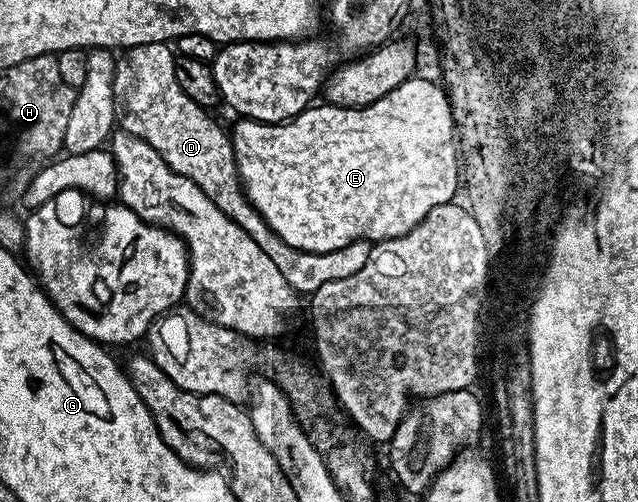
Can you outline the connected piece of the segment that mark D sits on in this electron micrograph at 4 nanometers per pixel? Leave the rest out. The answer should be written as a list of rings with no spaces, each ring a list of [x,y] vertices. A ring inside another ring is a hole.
[[[161,41],[132,47],[115,60],[114,107],[120,114],[121,132],[148,143],[173,173],[192,179],[192,183],[196,183],[196,187],[200,187],[200,191],[204,191],[204,195],[208,195],[208,199],[212,199],[232,223],[256,239],[260,251],[280,267],[280,275],[288,279],[299,295],[312,295],[324,287],[324,283],[332,283],[332,279],[348,279],[348,275],[356,275],[356,271],[368,263],[371,242],[353,241],[348,247],[340,247],[331,253],[305,253],[296,247],[288,247],[288,243],[272,231],[242,190],[230,133],[222,130],[206,114],[209,112],[203,106],[192,103],[192,99],[184,95],[180,83],[176,83],[175,56],[175,50]]]

